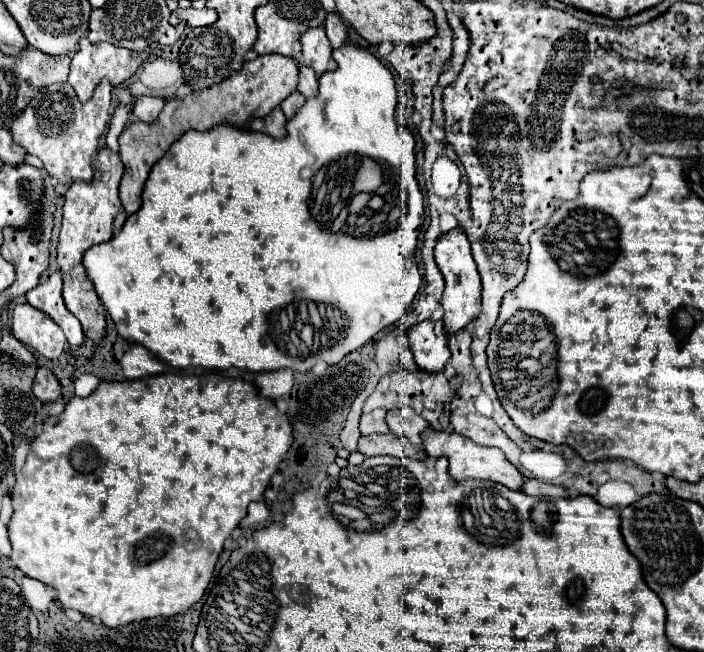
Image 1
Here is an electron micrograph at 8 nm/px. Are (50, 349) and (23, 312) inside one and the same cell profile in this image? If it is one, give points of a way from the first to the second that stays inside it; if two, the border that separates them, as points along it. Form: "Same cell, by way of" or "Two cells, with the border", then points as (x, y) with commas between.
Same cell, by way of (38, 340)

